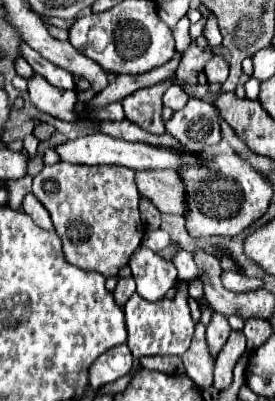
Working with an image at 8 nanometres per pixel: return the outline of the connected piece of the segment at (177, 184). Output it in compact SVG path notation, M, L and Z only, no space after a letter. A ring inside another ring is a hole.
M136 171L138 191L148 197L160 213L186 215L186 187L178 173L174 171Z

